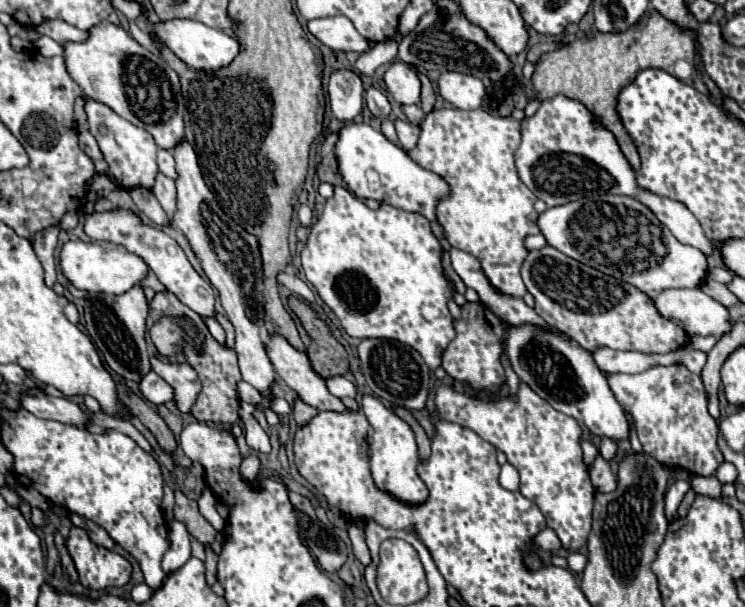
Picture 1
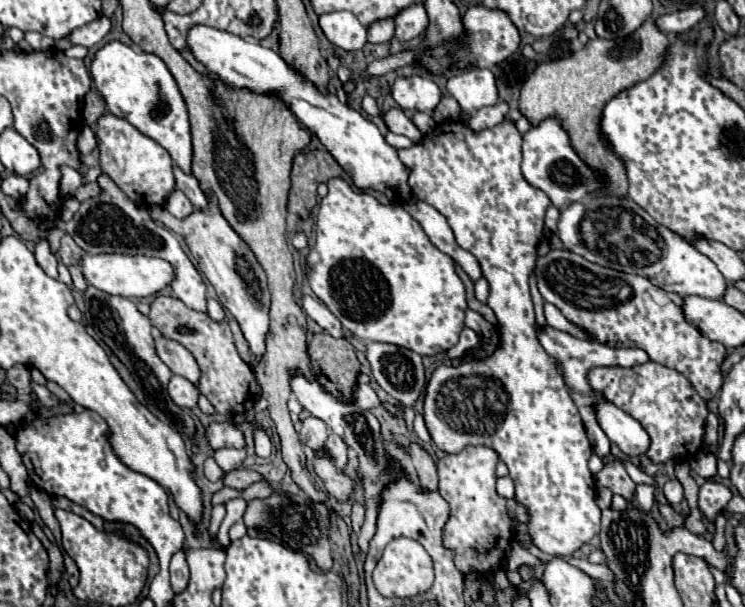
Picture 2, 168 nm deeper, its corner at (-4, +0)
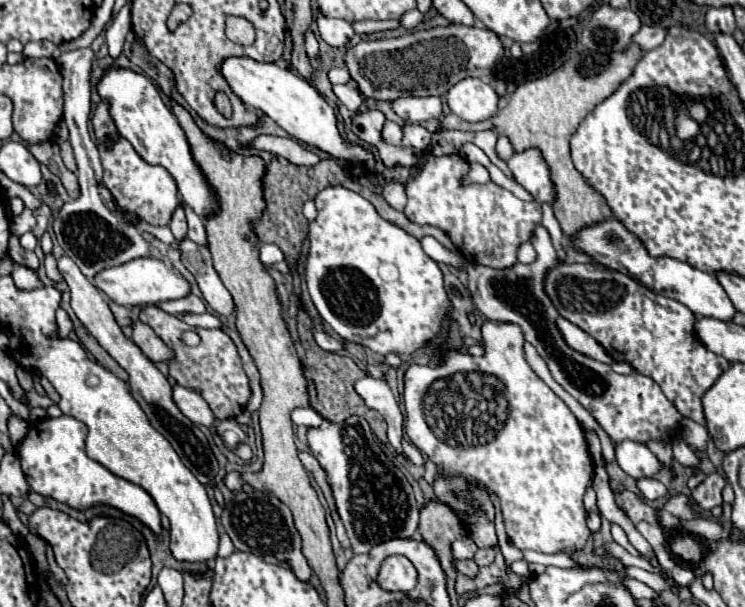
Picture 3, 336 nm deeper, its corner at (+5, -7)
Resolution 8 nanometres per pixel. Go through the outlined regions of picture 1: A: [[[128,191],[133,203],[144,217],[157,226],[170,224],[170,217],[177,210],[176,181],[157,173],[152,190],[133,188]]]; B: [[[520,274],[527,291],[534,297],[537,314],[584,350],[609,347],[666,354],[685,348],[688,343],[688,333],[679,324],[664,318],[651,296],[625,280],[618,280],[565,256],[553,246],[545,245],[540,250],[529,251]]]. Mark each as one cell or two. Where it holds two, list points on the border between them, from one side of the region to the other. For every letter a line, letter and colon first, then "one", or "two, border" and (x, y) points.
A: two, border (152, 190), (156, 200), (169, 217)
B: one

